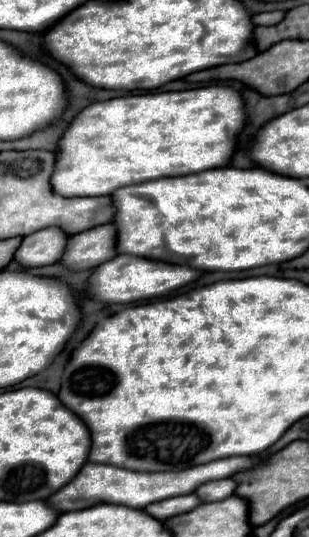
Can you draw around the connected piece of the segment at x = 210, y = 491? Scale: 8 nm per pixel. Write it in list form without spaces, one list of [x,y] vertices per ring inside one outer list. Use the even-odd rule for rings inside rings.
[[[214,479],[214,481],[202,483],[194,491],[194,495],[198,495],[200,501],[220,501],[220,499],[230,497],[234,489],[236,489],[236,483],[232,479]]]

